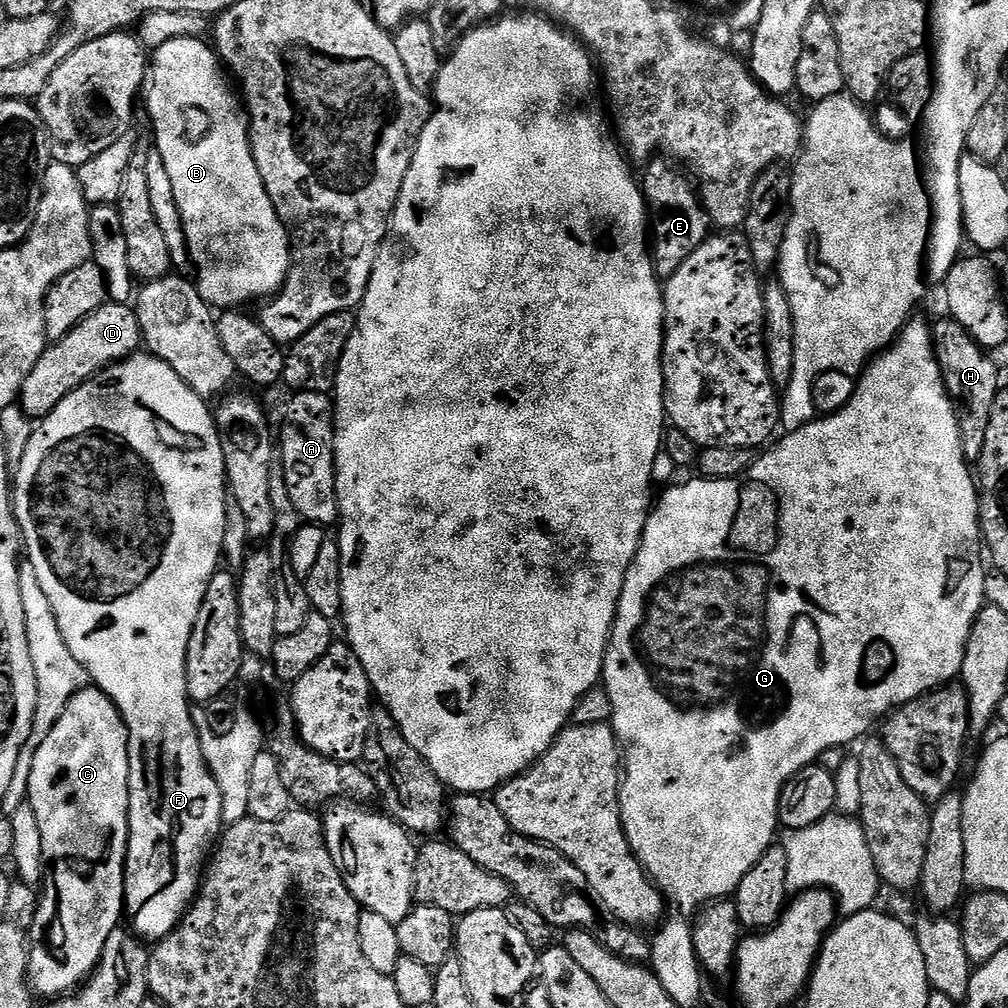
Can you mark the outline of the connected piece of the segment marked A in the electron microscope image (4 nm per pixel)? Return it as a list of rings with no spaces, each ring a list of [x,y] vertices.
[[[298,392],[291,397],[288,413],[284,416],[284,429],[278,432],[278,456],[286,470],[286,490],[290,490],[290,502],[298,510],[301,521],[321,526],[335,525],[340,519],[340,503],[336,493],[336,421],[334,400],[327,392]]]

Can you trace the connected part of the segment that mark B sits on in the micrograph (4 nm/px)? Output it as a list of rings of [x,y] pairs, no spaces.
[[[183,36],[166,42],[151,53],[150,79],[146,84],[148,116],[156,131],[155,151],[160,153],[166,174],[170,174],[180,227],[184,230],[184,243],[188,246],[194,268],[196,264],[194,283],[204,301],[213,309],[232,310],[237,306],[248,306],[244,304],[251,300],[271,298],[284,287],[288,271],[292,268],[294,245],[288,227],[280,221],[274,202],[262,182],[262,174],[258,174],[248,117],[241,97],[234,91],[215,51],[209,45],[207,48],[204,42],[194,36]]]

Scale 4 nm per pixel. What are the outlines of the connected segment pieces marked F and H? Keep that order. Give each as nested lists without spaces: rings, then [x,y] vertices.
[[[133,354],[133,355],[130,355],[130,356],[127,356],[127,357],[126,357],[126,359],[124,359],[124,360],[120,360],[120,361],[119,361],[119,362],[117,362],[117,364],[111,364],[111,366],[110,366],[110,367],[109,367],[109,368],[105,368],[105,369],[104,369],[104,371],[103,371],[103,372],[101,372],[101,373],[100,373],[100,375],[98,375],[98,376],[94,376],[94,377],[92,377],[92,379],[90,379],[90,380],[87,380],[87,382],[86,382],[86,383],[84,383],[84,384],[83,384],[83,385],[82,385],[82,386],[78,386],[78,390],[74,390],[74,391],[73,391],[73,392],[71,392],[71,393],[70,393],[70,394],[66,394],[66,398],[62,398],[62,402],[58,402],[58,406],[57,406],[57,407],[56,407],[56,409],[54,409],[54,410],[53,410],[53,411],[52,411],[52,413],[51,413],[51,414],[50,414],[50,415],[49,415],[49,416],[45,416],[45,417],[44,417],[44,419],[43,419],[43,420],[41,420],[41,421],[39,421],[39,423],[37,423],[37,424],[36,424],[36,425],[35,425],[35,427],[33,427],[33,430],[32,430],[32,437],[31,437],[31,438],[30,438],[30,446],[26,446],[26,454],[22,454],[22,462],[21,462],[21,463],[20,463],[20,464],[19,464],[19,465],[18,465],[18,467],[17,467],[17,468],[16,468],[16,469],[14,469],[14,483],[13,483],[13,484],[12,484],[12,485],[11,485],[11,490],[12,490],[12,510],[13,510],[13,512],[15,512],[15,513],[16,513],[16,520],[17,520],[17,522],[19,522],[19,523],[20,523],[20,535],[21,535],[21,537],[22,537],[22,544],[23,544],[23,547],[24,547],[24,548],[25,548],[25,549],[26,549],[26,560],[27,560],[27,563],[30,563],[30,564],[32,564],[32,565],[33,565],[33,566],[34,566],[34,574],[38,574],[38,582],[42,582],[42,590],[46,590],[46,598],[50,598],[50,606],[54,606],[54,614],[55,614],[55,615],[56,615],[56,617],[57,617],[57,618],[58,618],[58,626],[59,626],[59,627],[60,627],[60,629],[61,629],[61,630],[62,630],[62,638],[66,638],[66,646],[70,646],[70,654],[74,654],[74,658],[78,658],[78,662],[82,662],[82,666],[83,666],[83,667],[84,667],[84,668],[85,668],[85,669],[86,669],[86,670],[87,670],[87,671],[88,671],[88,675],[89,675],[89,677],[90,677],[90,680],[91,680],[91,683],[92,683],[92,684],[93,684],[93,685],[95,685],[95,687],[97,687],[97,688],[99,688],[99,689],[100,689],[100,691],[102,691],[102,692],[104,692],[104,693],[105,693],[105,694],[106,694],[106,695],[107,695],[107,696],[109,696],[109,698],[110,698],[110,699],[111,699],[111,700],[112,700],[112,701],[114,701],[114,703],[115,703],[115,704],[116,704],[116,709],[117,709],[117,710],[118,710],[118,711],[119,711],[119,712],[120,712],[120,717],[122,717],[122,718],[123,718],[123,719],[124,719],[124,725],[125,725],[125,726],[126,726],[126,730],[127,730],[127,731],[128,731],[128,761],[129,761],[129,762],[130,762],[130,770],[129,770],[129,771],[128,771],[128,853],[127,853],[127,854],[126,854],[126,858],[125,858],[125,859],[124,859],[124,907],[125,907],[125,909],[126,909],[126,916],[127,916],[127,919],[129,919],[129,918],[130,918],[130,919],[132,919],[132,924],[131,924],[131,923],[130,923],[130,928],[131,928],[131,931],[133,931],[133,932],[135,932],[135,933],[136,933],[136,935],[137,935],[137,936],[139,936],[139,937],[140,937],[140,939],[141,939],[141,940],[143,940],[143,941],[145,941],[145,942],[158,942],[158,941],[160,941],[160,940],[161,940],[161,938],[163,938],[163,937],[164,937],[164,936],[169,936],[169,935],[170,935],[170,933],[171,933],[171,932],[173,932],[173,931],[174,931],[174,930],[175,930],[175,928],[176,928],[176,925],[177,925],[177,924],[179,924],[179,923],[180,923],[180,918],[181,918],[181,916],[183,916],[183,915],[184,915],[184,913],[185,913],[185,912],[187,912],[187,911],[188,911],[188,909],[189,909],[189,907],[190,907],[190,905],[191,905],[191,903],[192,903],[192,901],[193,901],[193,900],[195,900],[195,899],[196,899],[196,897],[197,897],[197,895],[198,895],[198,889],[199,889],[199,887],[200,887],[200,885],[201,885],[201,883],[202,883],[202,877],[203,877],[203,875],[204,875],[204,873],[205,873],[205,871],[206,871],[206,861],[207,861],[207,860],[208,860],[208,859],[209,859],[209,856],[210,856],[210,853],[211,853],[211,852],[212,852],[212,851],[213,851],[213,848],[214,848],[214,845],[215,845],[215,844],[216,844],[216,843],[217,843],[217,840],[218,840],[218,837],[219,837],[219,836],[220,836],[220,835],[221,835],[221,832],[222,832],[222,825],[223,825],[223,824],[224,824],[224,819],[223,819],[223,818],[222,818],[222,794],[221,794],[221,793],[220,793],[220,791],[219,791],[219,790],[218,790],[218,782],[214,782],[214,778],[213,778],[213,777],[212,777],[212,771],[210,771],[210,770],[209,770],[209,768],[208,768],[208,763],[207,763],[207,762],[206,762],[206,758],[205,758],[205,757],[204,757],[204,744],[203,744],[203,743],[202,743],[202,739],[201,739],[201,740],[200,740],[200,732],[201,732],[201,729],[200,729],[200,728],[199,728],[199,727],[198,727],[198,724],[197,724],[197,728],[198,728],[198,729],[196,729],[196,724],[195,724],[195,722],[194,722],[194,721],[192,721],[192,712],[191,712],[191,710],[192,710],[192,711],[193,711],[193,709],[192,709],[192,708],[191,708],[191,707],[190,707],[190,701],[189,701],[189,699],[188,699],[188,687],[187,687],[187,686],[186,686],[186,654],[187,654],[187,653],[188,653],[188,647],[189,647],[189,646],[190,646],[190,634],[191,634],[191,633],[192,633],[192,631],[193,631],[193,630],[194,630],[194,622],[195,622],[195,621],[196,621],[196,619],[197,619],[197,618],[198,618],[198,610],[199,610],[199,609],[200,609],[200,607],[201,607],[201,606],[202,606],[202,602],[203,602],[203,601],[204,601],[204,599],[205,599],[205,598],[206,598],[206,586],[210,586],[210,578],[211,578],[211,577],[212,577],[212,575],[213,575],[213,574],[214,574],[214,573],[215,573],[215,572],[217,572],[217,571],[218,571],[218,569],[219,569],[219,568],[220,568],[220,567],[221,567],[221,564],[220,564],[220,555],[222,555],[222,554],[223,554],[223,552],[224,552],[224,535],[226,535],[226,534],[227,534],[227,532],[228,532],[228,520],[230,520],[230,513],[228,513],[228,511],[227,511],[227,510],[226,510],[226,496],[227,496],[227,495],[228,495],[228,493],[229,493],[229,492],[228,492],[228,479],[227,479],[227,478],[225,478],[225,477],[224,477],[224,459],[223,459],[223,458],[222,458],[222,442],[221,442],[221,441],[220,441],[220,432],[219,432],[219,430],[217,430],[217,429],[216,429],[216,418],[215,418],[215,415],[214,415],[214,412],[213,412],[213,409],[212,409],[212,408],[211,408],[211,407],[209,407],[209,405],[208,405],[208,404],[207,404],[207,403],[206,403],[206,401],[204,401],[204,399],[203,399],[203,398],[202,398],[202,397],[201,397],[201,396],[199,396],[199,395],[198,395],[198,394],[194,394],[194,390],[190,390],[190,386],[186,386],[186,382],[182,382],[182,378],[178,378],[178,374],[174,374],[174,370],[172,370],[172,369],[171,369],[171,368],[170,368],[170,366],[169,366],[169,365],[168,365],[168,364],[167,364],[167,362],[166,362],[166,361],[165,361],[165,360],[160,360],[160,359],[159,359],[159,358],[157,358],[157,356],[154,356],[154,355],[151,355],[151,354]]]
[[[944,314],[937,324],[931,325],[932,349],[936,352],[936,361],[940,367],[940,373],[944,379],[944,385],[952,404],[956,407],[956,417],[960,420],[960,437],[962,438],[962,450],[964,458],[969,462],[979,461],[982,454],[982,445],[986,442],[986,429],[990,423],[990,410],[994,407],[996,393],[1001,391],[1000,372],[996,364],[991,360],[989,353],[985,351],[961,322],[953,319],[952,316]]]

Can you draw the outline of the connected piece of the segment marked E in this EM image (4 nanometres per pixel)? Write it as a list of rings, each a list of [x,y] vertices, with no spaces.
[[[653,158],[647,161],[645,168],[648,169],[642,175],[642,187],[650,217],[650,255],[656,275],[667,278],[708,239],[710,221],[699,195],[694,191],[693,181],[671,159]]]

